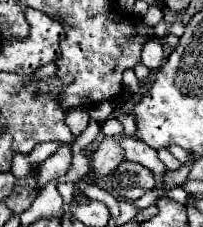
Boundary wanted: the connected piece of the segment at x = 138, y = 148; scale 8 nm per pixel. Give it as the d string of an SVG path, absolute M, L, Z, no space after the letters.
M124 136L120 140L120 146L124 150L124 160L132 160L136 164L142 164L144 168L148 168L154 174L154 180L158 186L162 186L162 176L164 176L164 164L160 162L158 154L154 148L150 148L148 144L142 144L142 140L132 138L132 136Z

